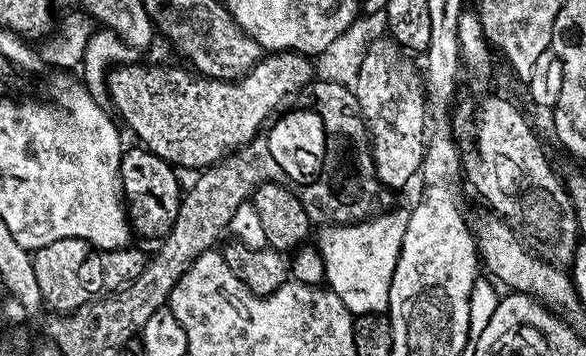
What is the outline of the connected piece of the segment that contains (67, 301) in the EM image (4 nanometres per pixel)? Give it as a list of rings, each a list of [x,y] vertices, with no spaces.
[[[64,238],[32,251],[35,280],[39,284],[42,303],[48,309],[50,306],[49,310],[53,312],[70,312],[128,286],[143,273],[147,263],[147,254],[133,249],[98,250],[78,238]]]

